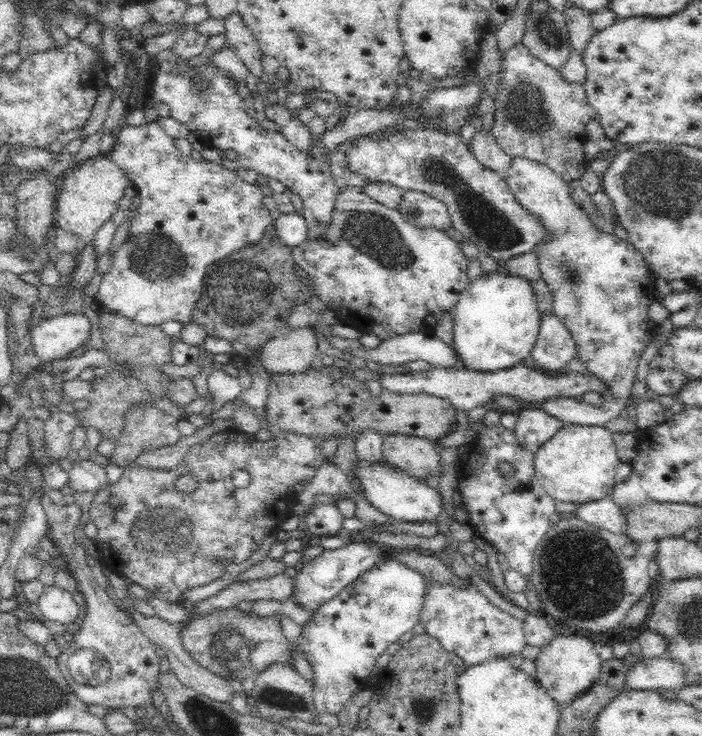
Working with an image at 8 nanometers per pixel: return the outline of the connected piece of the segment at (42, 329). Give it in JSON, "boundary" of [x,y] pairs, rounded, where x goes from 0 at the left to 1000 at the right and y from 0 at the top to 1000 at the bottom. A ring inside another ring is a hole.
{"boundary":[[[120,425],[68,431],[44,448],[50,482],[60,492],[91,486],[125,463],[128,446],[128,436]]]}

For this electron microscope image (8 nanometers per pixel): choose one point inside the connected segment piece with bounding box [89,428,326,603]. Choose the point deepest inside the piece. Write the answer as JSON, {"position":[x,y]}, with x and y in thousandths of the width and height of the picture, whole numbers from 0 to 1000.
{"position":[236,735]}

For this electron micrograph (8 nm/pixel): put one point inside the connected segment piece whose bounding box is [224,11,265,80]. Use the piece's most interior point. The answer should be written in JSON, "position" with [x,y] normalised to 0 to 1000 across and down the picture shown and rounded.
{"position":[340,52]}

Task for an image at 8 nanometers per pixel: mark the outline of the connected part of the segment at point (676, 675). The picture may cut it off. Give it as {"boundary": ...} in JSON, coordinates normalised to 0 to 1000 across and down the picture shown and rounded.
{"boundary":[[[949,893],[920,894],[902,904],[889,921],[890,935],[903,938],[926,938],[943,935],[962,940],[974,935],[974,906]]]}

